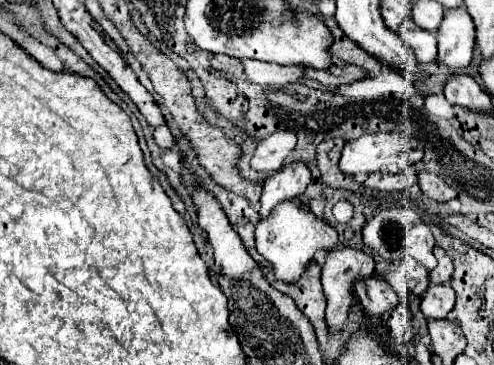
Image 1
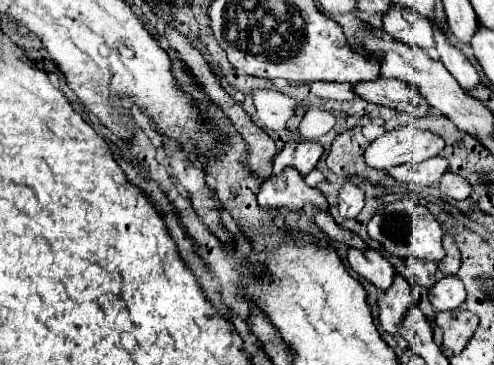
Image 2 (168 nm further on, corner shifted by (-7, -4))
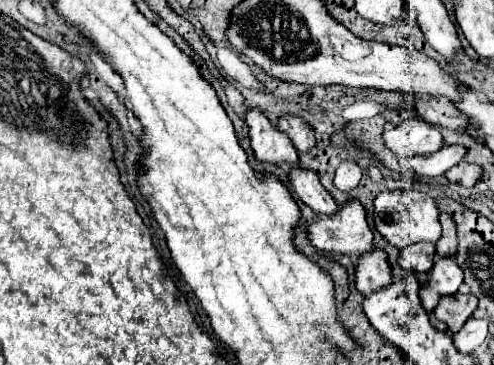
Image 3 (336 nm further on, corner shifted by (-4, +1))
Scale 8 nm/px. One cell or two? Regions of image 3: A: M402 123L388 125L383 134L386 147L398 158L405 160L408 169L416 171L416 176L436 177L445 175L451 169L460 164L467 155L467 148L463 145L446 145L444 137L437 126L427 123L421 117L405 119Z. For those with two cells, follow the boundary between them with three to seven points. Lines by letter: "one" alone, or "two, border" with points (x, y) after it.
A: two, border (445, 144), (432, 154), (415, 154), (404, 159)

